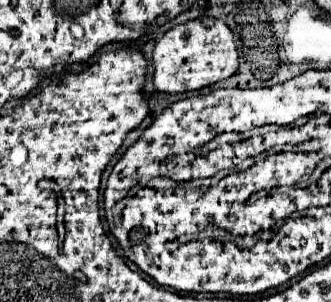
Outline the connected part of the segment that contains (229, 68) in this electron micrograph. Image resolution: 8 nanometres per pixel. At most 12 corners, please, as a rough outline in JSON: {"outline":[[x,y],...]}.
{"outline":[[200,16],[154,48],[154,86],[182,94],[236,74],[232,30]]}

